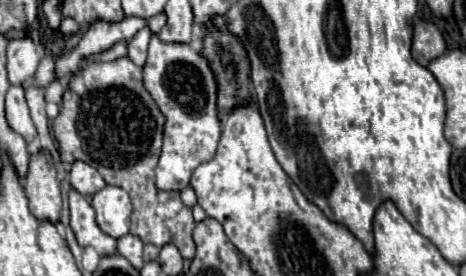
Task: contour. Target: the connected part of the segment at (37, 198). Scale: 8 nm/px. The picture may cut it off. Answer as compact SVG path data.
M38 152L36 156L30 158L24 190L30 202L30 212L38 220L48 220L52 224L60 220L62 198L60 198L60 186L56 180L56 168L50 160L50 154Z

